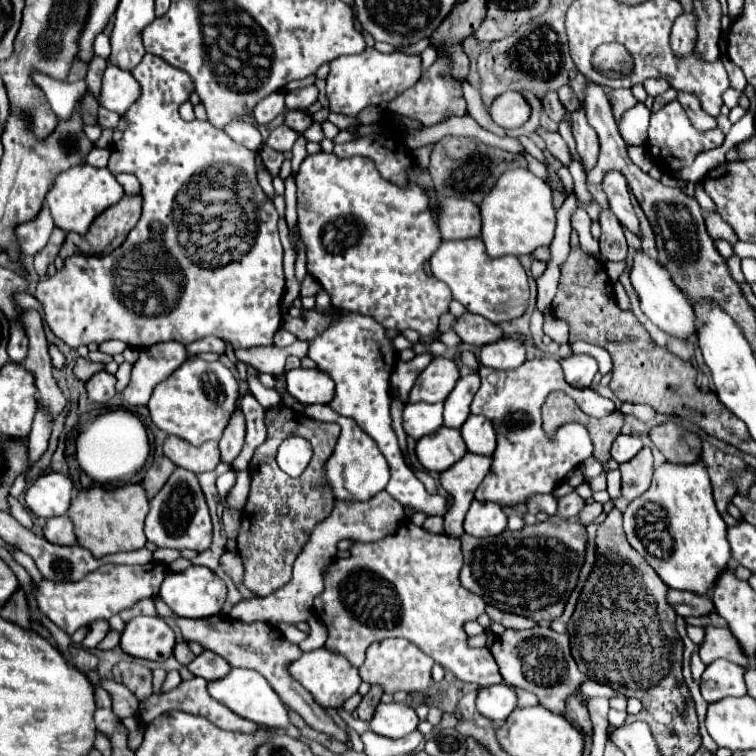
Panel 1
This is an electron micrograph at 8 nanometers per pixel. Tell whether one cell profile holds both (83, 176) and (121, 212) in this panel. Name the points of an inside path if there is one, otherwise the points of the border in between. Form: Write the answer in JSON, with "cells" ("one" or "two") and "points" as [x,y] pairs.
{"cells":"two","points":[[66,232],[77,232],[79,235],[85,236],[91,223],[101,213],[109,210],[109,207],[112,207],[115,203],[120,203],[126,194]]}

